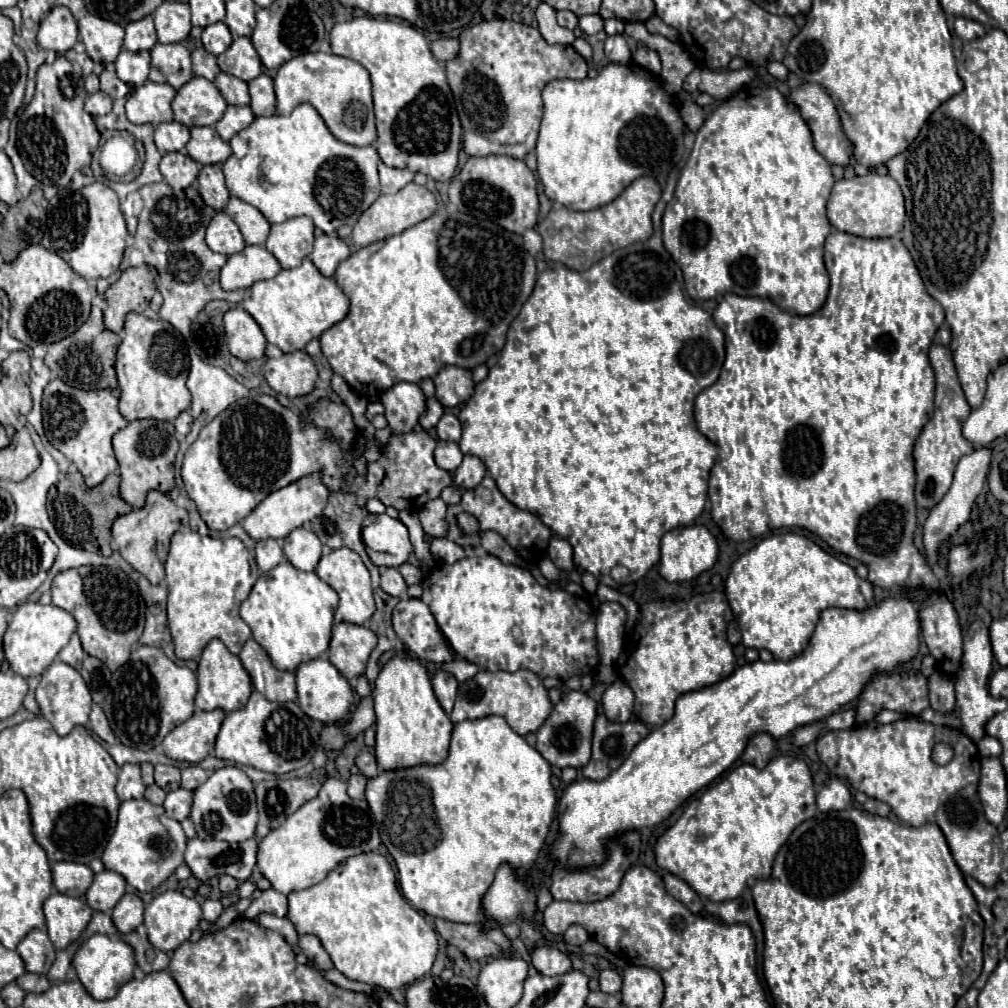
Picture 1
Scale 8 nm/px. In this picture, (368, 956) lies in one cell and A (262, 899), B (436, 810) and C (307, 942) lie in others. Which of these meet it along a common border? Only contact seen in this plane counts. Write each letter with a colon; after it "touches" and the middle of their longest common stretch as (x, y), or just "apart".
A: touches (287, 905)
B: touches (409, 901)
C: touches (321, 946)

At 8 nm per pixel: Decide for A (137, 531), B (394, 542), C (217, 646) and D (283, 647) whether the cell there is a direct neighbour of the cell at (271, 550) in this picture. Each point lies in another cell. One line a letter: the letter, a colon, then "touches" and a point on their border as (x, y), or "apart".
A: apart
B: apart
C: apart
D: touches (274, 566)

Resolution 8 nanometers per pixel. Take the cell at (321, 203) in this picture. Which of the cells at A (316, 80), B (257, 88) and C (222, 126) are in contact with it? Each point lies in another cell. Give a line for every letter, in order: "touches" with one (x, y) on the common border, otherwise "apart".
A: touches (325, 124)
B: touches (265, 116)
C: touches (241, 130)

